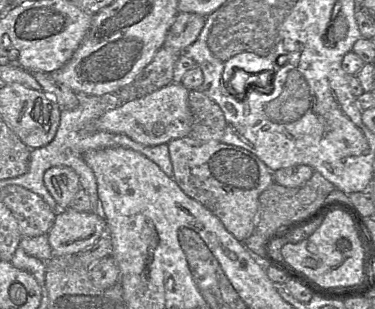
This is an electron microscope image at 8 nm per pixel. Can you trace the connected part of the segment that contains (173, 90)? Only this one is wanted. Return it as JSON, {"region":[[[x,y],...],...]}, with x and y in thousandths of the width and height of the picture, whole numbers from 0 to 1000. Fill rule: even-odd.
{"region":[[[453,272],[381,314],[339,327],[285,356],[224,414],[232,430],[277,424],[331,434],[352,453],[395,472],[445,466],[461,450],[507,437],[515,375],[504,343],[507,291],[488,272]]]}

